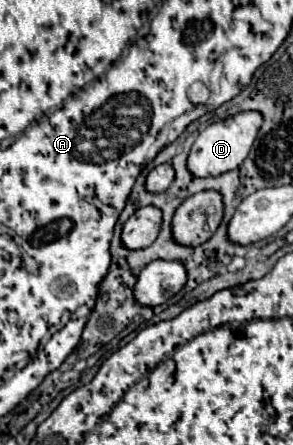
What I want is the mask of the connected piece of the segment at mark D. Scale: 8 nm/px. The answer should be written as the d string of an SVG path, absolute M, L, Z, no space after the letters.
M244 111L224 121L208 125L192 145L192 151L188 155L188 169L196 177L214 177L214 175L222 175L226 171L236 169L248 157L248 151L260 127L262 127L262 113L258 111Z

